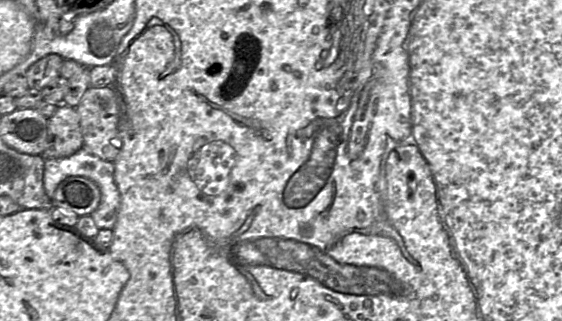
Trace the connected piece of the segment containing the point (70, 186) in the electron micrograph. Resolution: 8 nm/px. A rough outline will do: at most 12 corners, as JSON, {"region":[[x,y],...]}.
{"region":[[69,176],[56,188],[53,207],[81,217],[94,212],[100,189]]}

